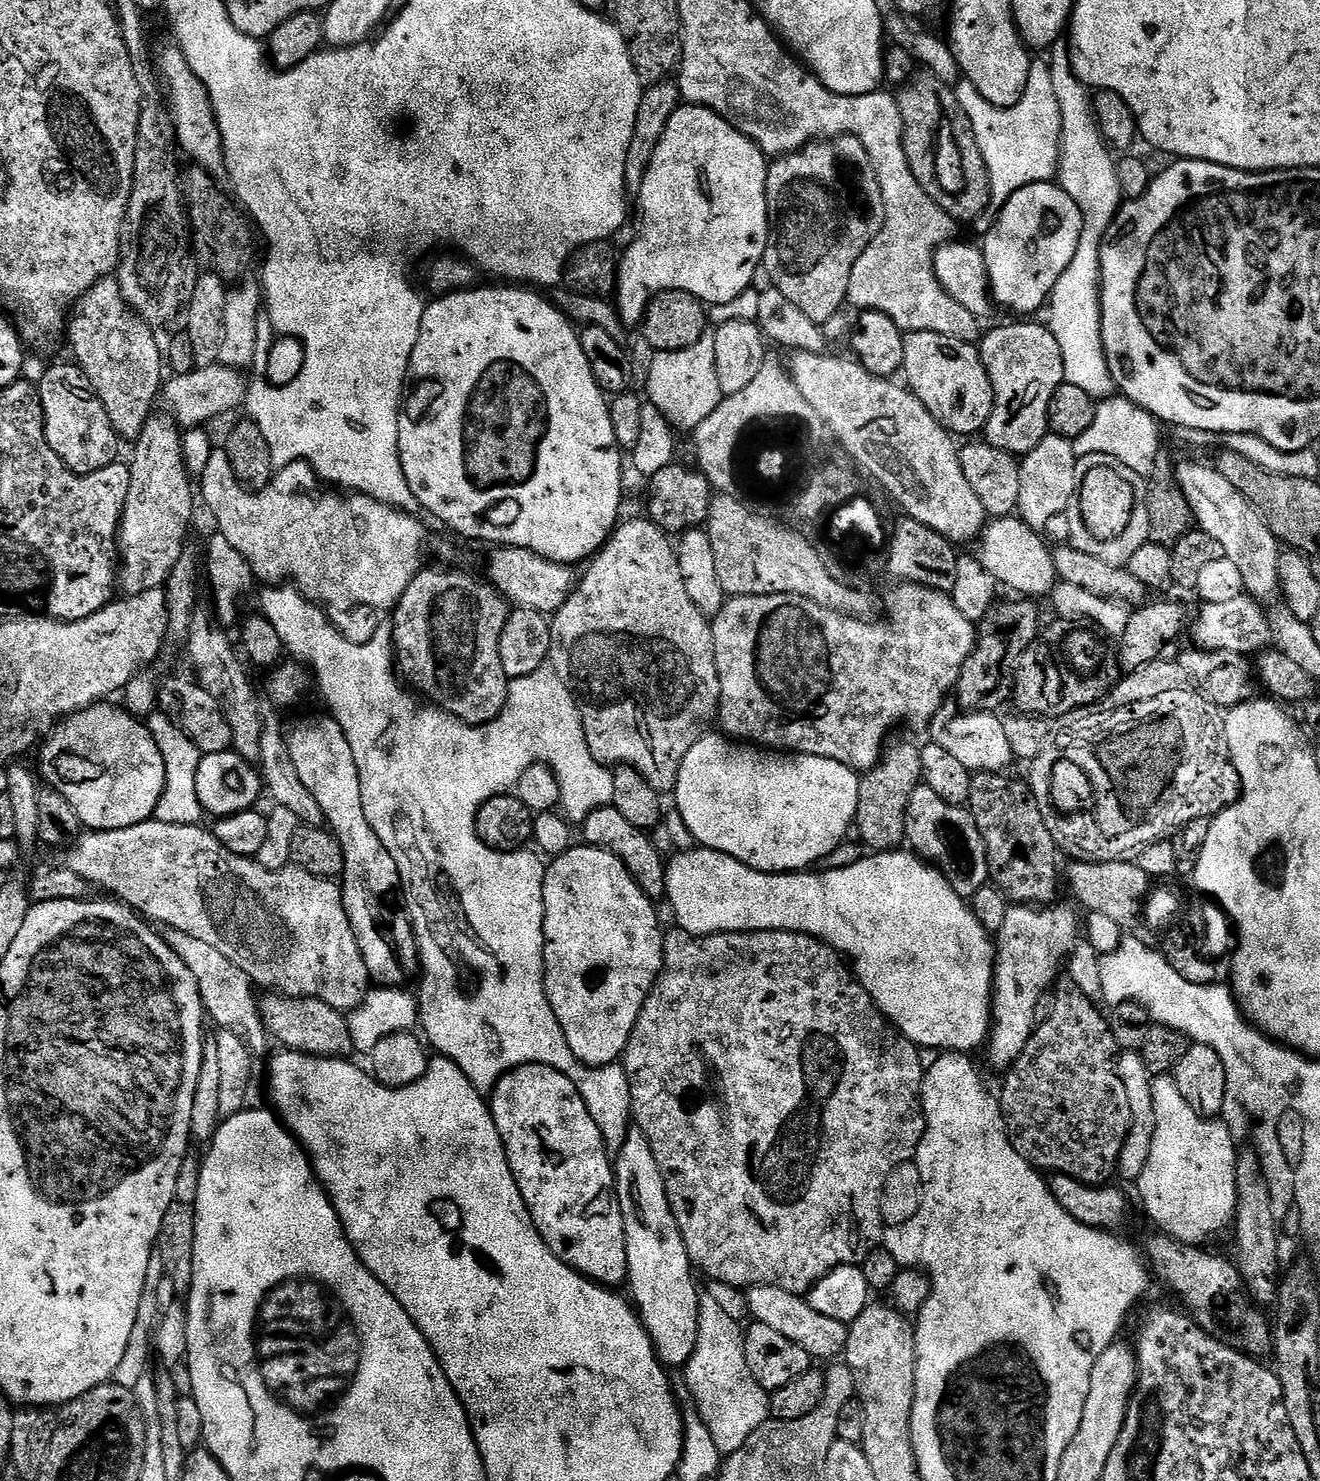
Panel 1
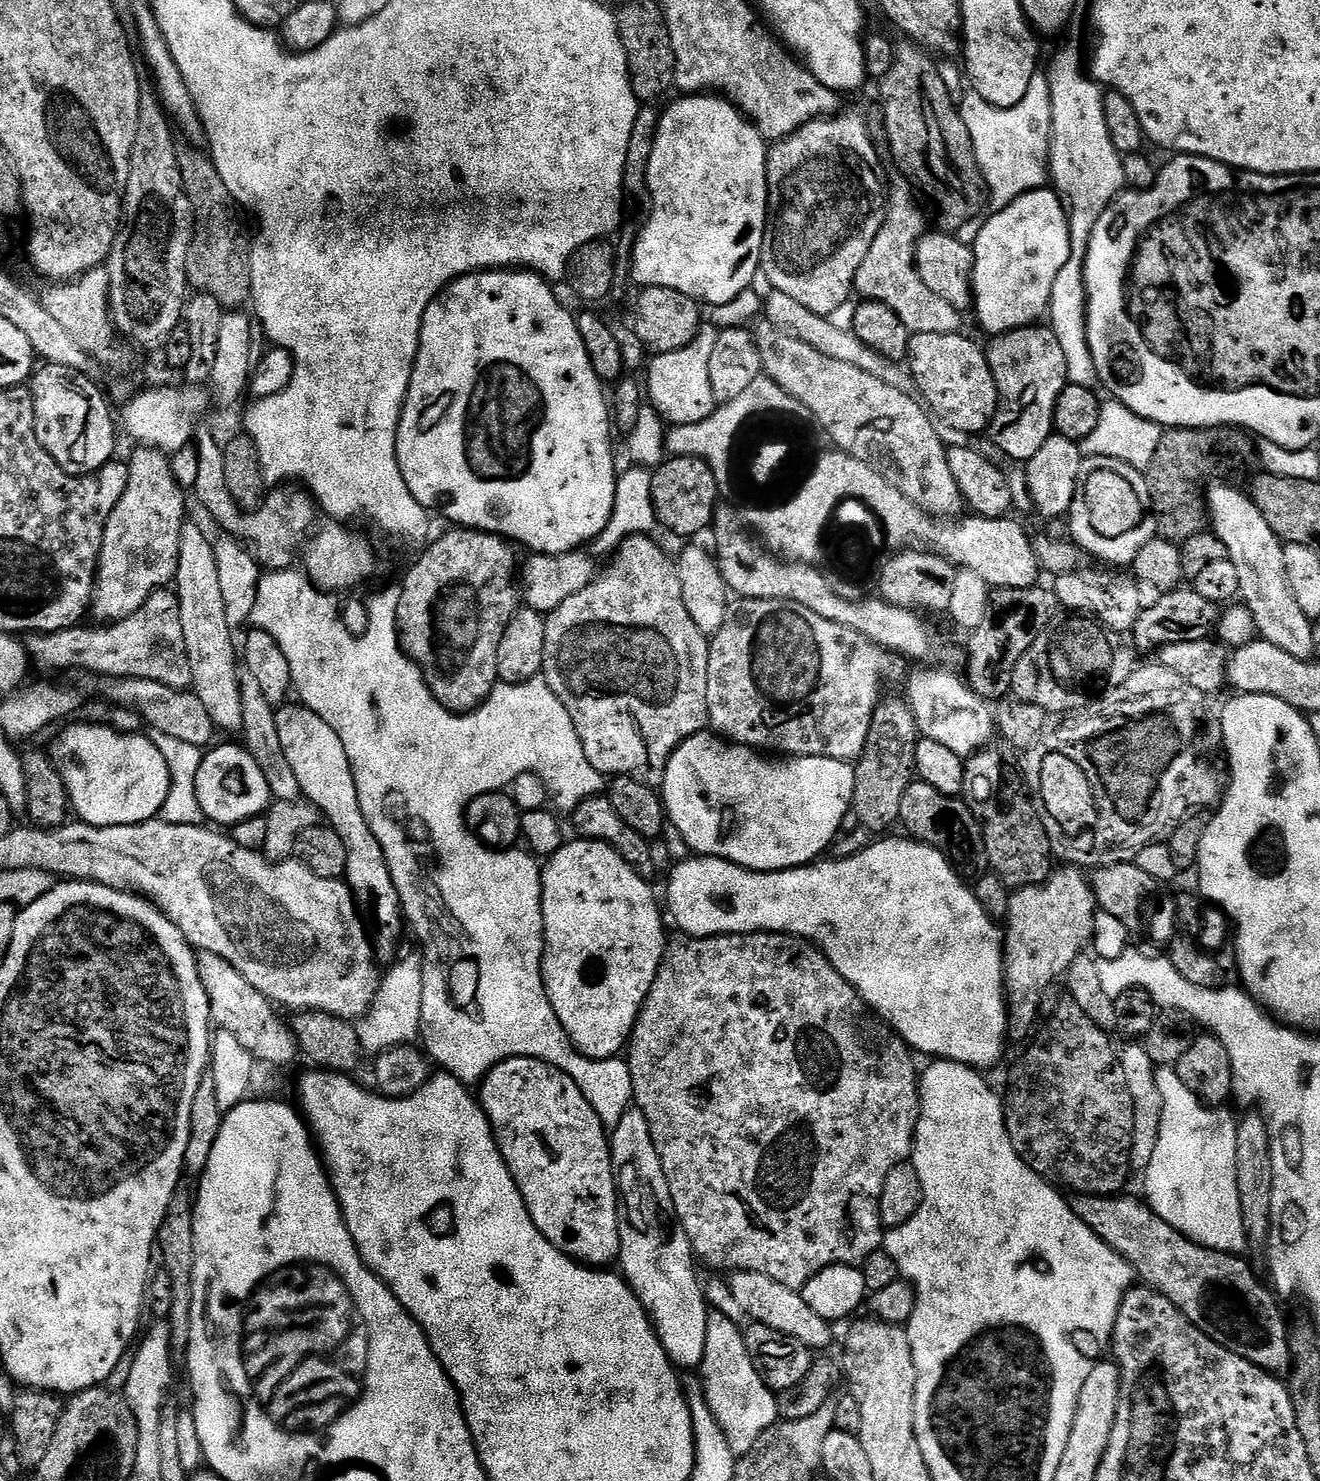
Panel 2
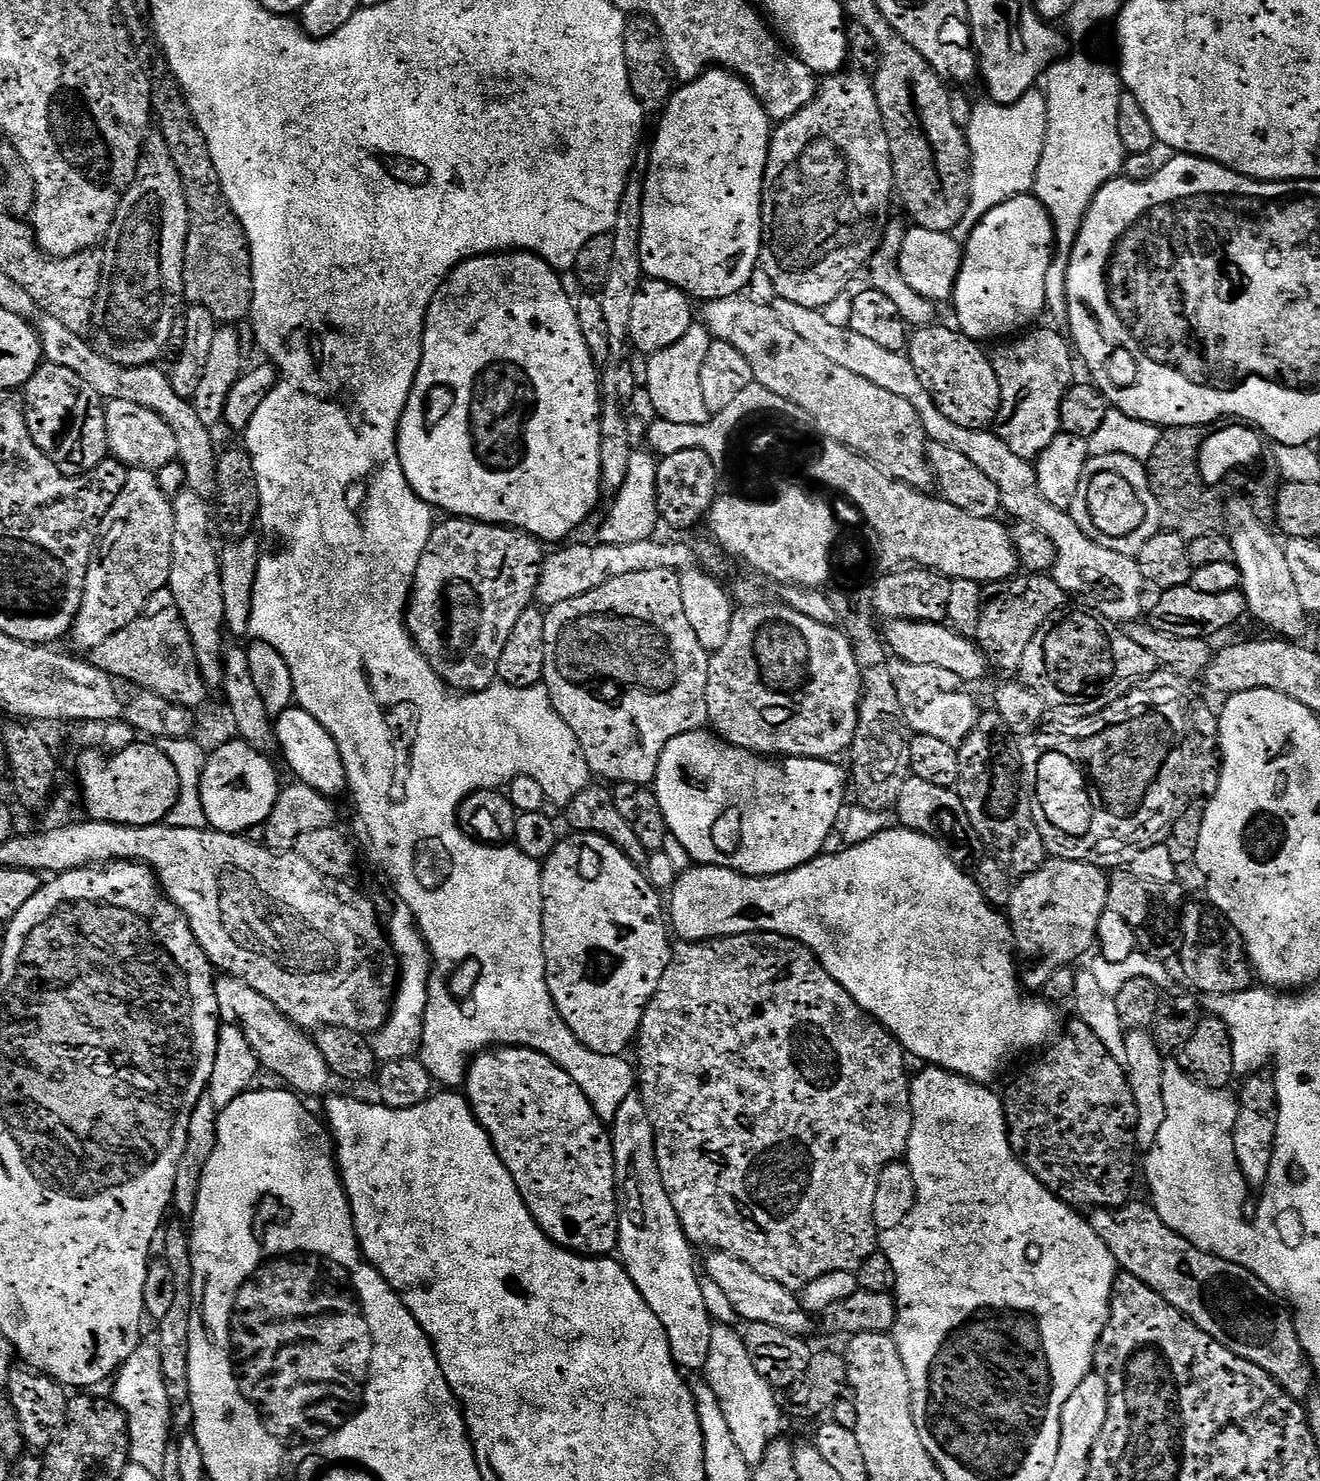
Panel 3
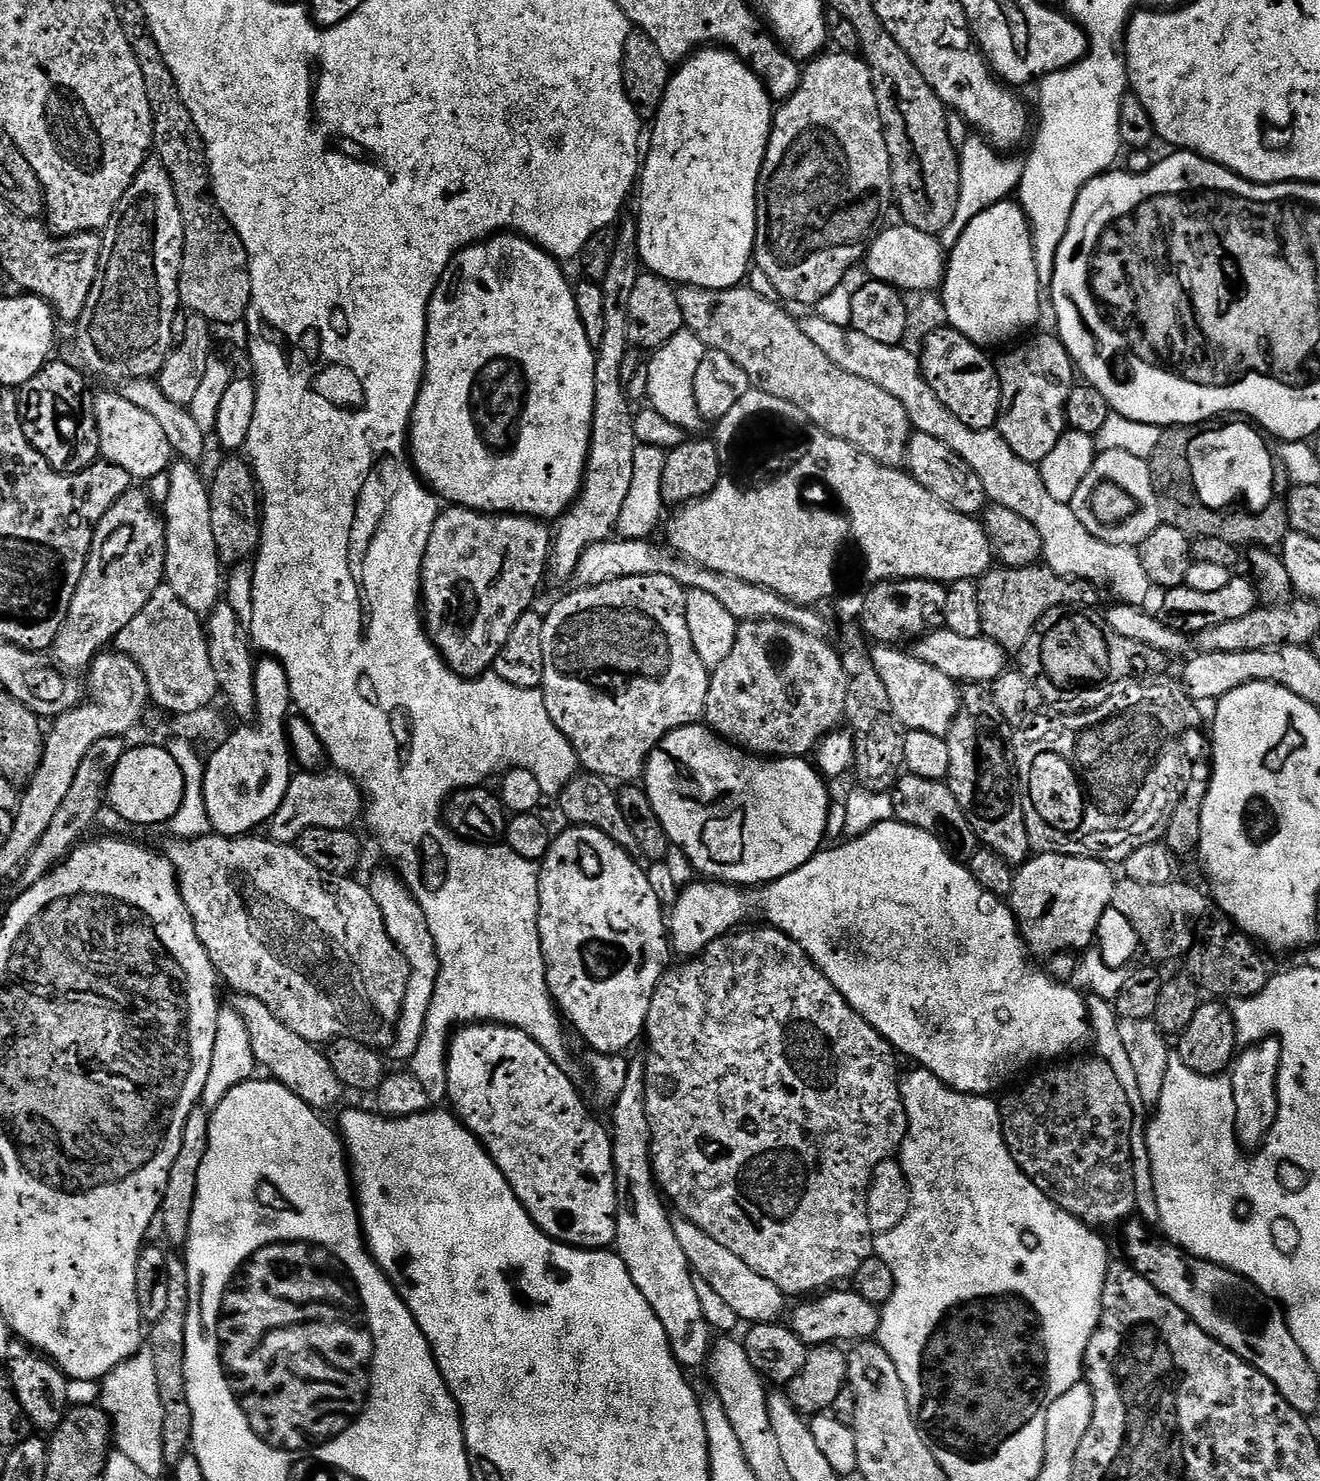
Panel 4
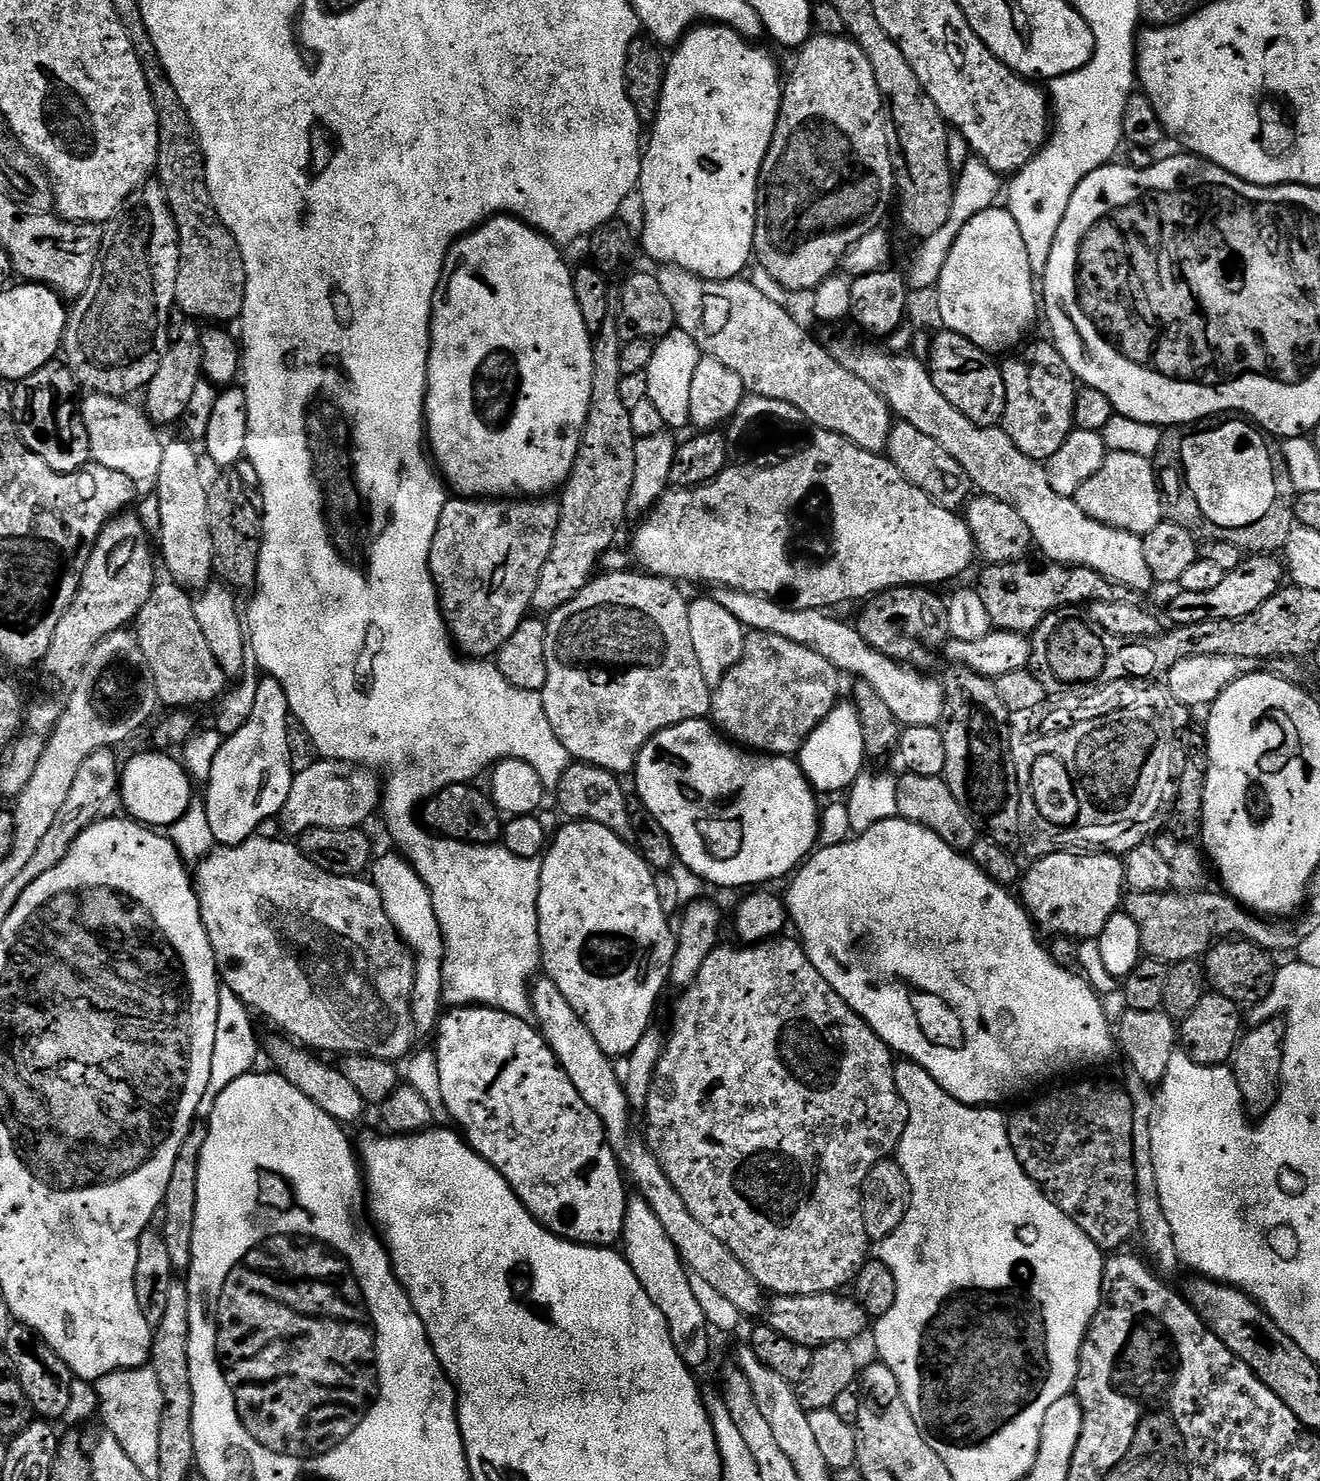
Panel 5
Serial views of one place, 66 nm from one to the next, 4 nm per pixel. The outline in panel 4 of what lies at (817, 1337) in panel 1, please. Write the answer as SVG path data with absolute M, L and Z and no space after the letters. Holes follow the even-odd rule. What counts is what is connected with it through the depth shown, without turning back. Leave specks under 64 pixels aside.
M676 1218L673 1219L672 1225L674 1236L682 1245L682 1254L686 1254L688 1259L689 1269L702 1282L714 1286L714 1291L734 1309L737 1321L744 1323L745 1320L745 1325L751 1326L753 1324L774 1324L783 1317L780 1315L784 1312L786 1293L778 1286L774 1286L770 1278L762 1278L762 1274L750 1270L750 1266L746 1266L746 1262L742 1262L738 1254L726 1250L726 1246L718 1246L718 1242L714 1242L710 1234L698 1230L694 1222Z

